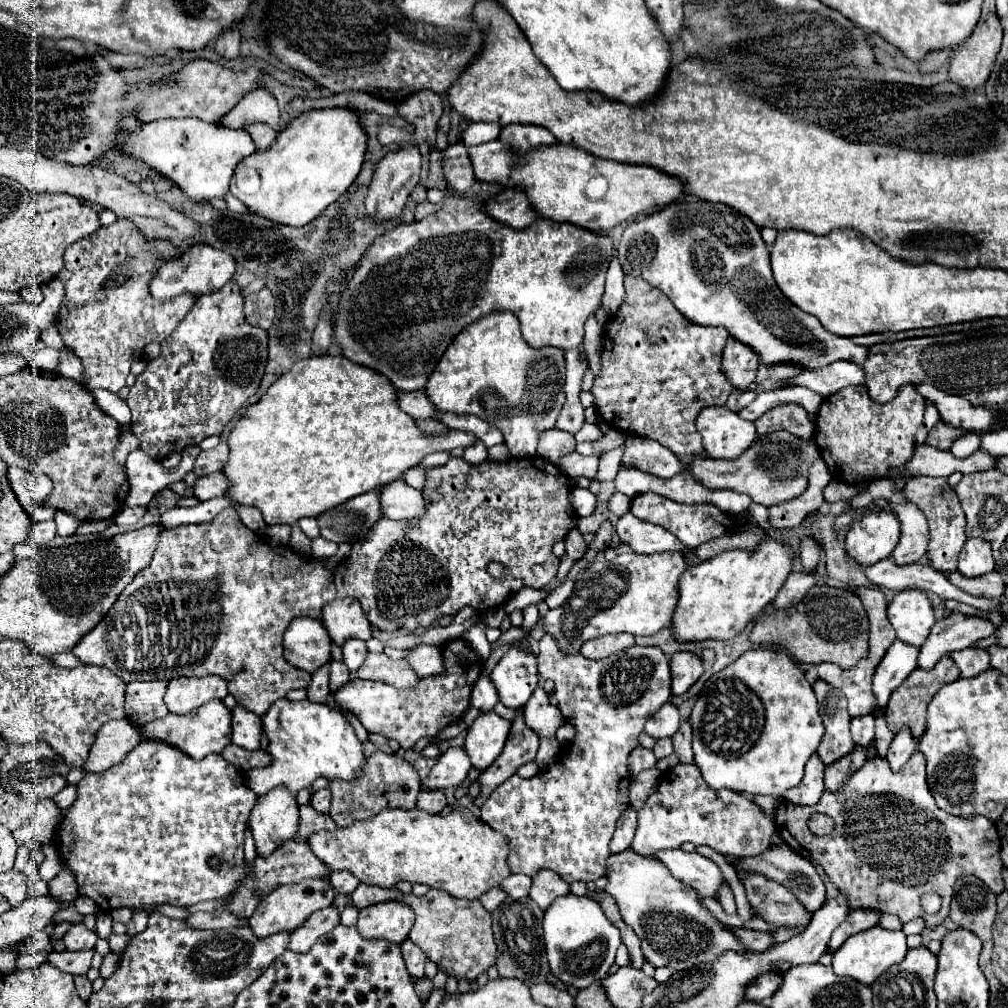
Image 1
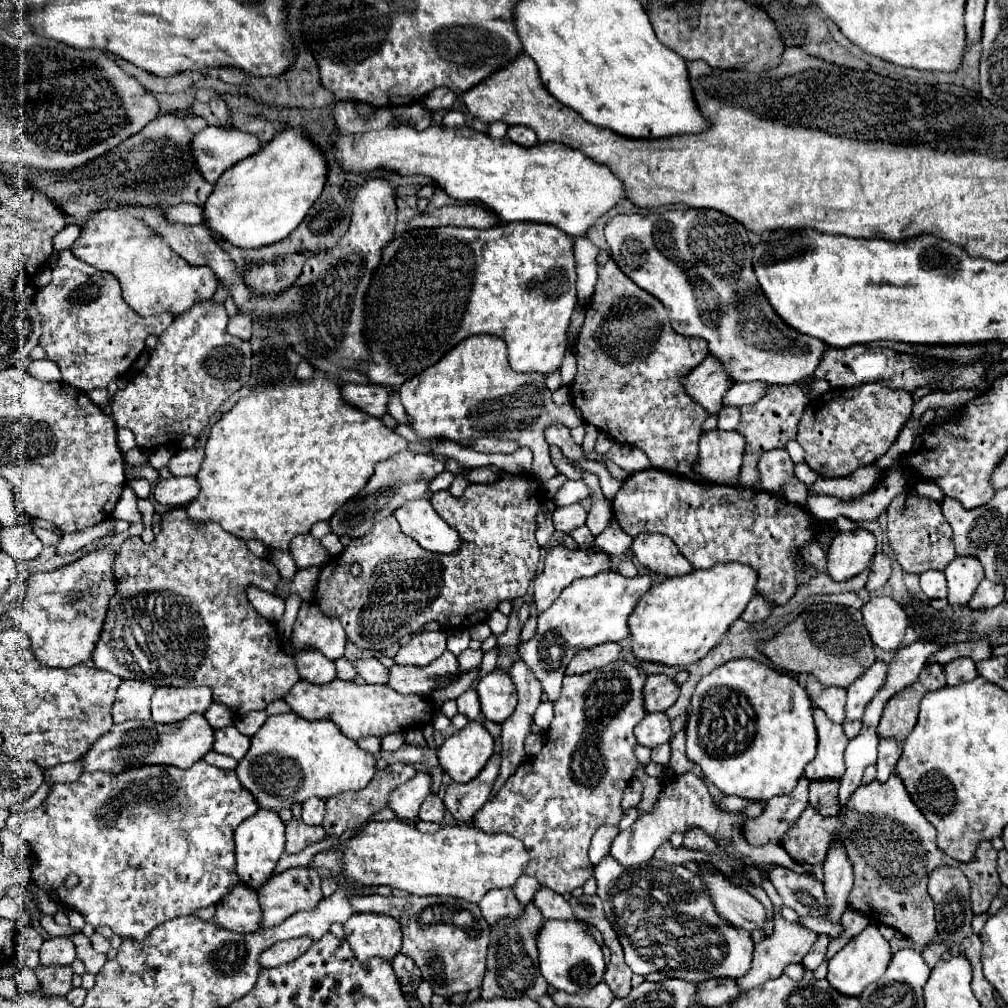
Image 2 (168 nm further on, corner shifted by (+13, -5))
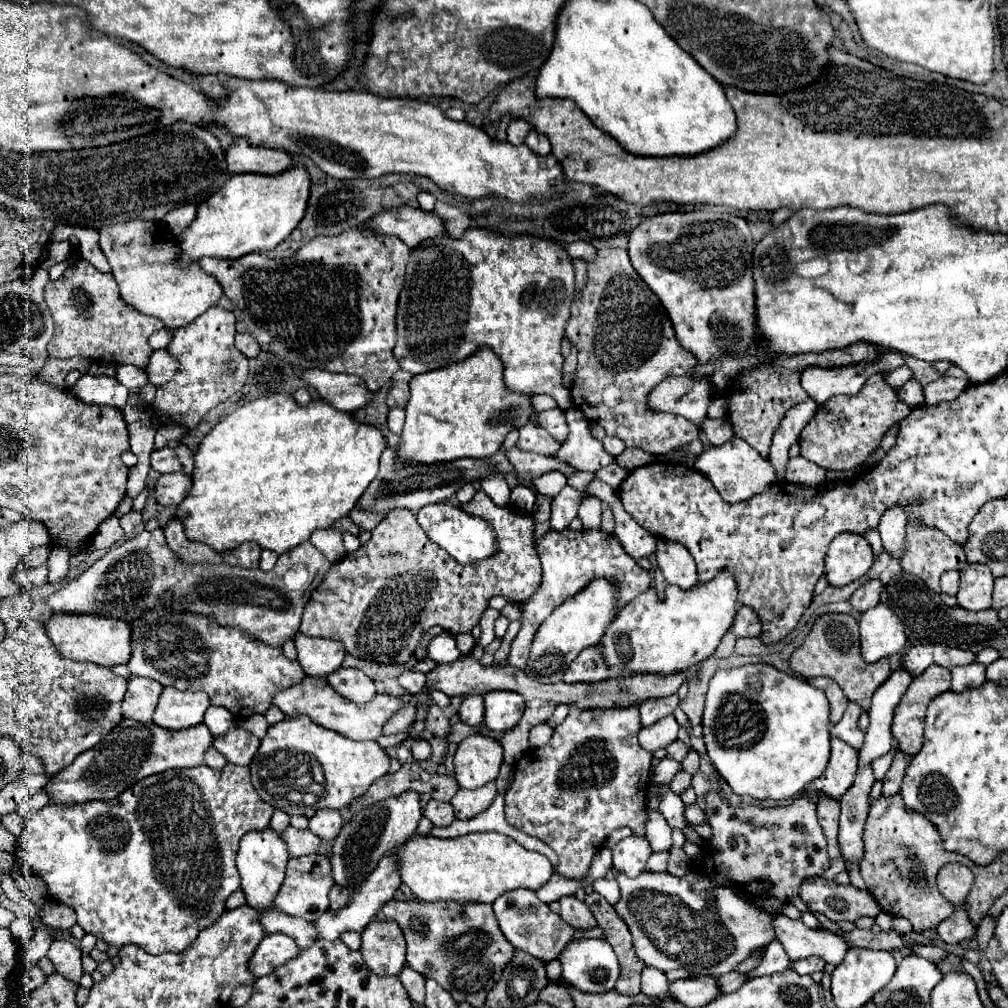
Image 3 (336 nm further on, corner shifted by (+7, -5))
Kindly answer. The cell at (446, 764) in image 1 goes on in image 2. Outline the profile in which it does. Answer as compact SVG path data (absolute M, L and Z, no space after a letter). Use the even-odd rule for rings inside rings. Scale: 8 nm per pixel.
M417 772L417 776L401 786L397 786L389 796L389 808L403 820L417 818L419 806L431 794L431 776Z

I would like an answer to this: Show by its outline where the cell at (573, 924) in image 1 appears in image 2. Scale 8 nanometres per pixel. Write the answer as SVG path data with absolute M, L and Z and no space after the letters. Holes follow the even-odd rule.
M551 920L545 922L537 938L539 948L539 966L545 980L555 988L569 994L577 994L583 988L593 988L603 980L605 960L601 946L587 932L585 922L579 920Z

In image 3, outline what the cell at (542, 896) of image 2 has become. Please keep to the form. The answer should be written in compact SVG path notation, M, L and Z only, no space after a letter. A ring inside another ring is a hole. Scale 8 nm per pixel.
M563 896L557 902L559 902L559 916L567 924L573 924L573 928L595 928L595 918L581 900L577 900L575 896Z

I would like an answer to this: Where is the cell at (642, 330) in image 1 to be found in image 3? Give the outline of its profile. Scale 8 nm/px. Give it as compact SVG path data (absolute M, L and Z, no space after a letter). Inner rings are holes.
M601 248L599 260L595 264L589 264L587 286L581 294L575 294L575 302L571 306L567 338L575 344L579 360L575 380L571 386L573 404L591 422L603 426L607 436L621 438L625 446L641 448L653 456L665 456L673 448L689 444L699 436L699 428L689 420L683 420L683 416L655 412L653 408L647 408L647 396L655 386L659 386L667 376L691 374L699 366L699 360L695 360L695 356L683 350L683 346L677 342L673 324L665 308L635 272L625 248Z

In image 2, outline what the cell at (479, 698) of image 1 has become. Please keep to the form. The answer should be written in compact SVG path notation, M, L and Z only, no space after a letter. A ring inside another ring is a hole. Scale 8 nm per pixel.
M467 690L457 698L457 706L459 706L459 714L475 720L481 716L481 708L479 708L479 696L475 690Z

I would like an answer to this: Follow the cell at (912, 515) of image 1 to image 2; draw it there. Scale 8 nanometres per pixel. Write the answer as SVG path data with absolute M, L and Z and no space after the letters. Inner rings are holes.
M877 554L873 558L873 564L871 564L871 574L867 578L867 584L865 584L865 590L869 592L875 592L879 590L891 576L891 558L887 554Z

